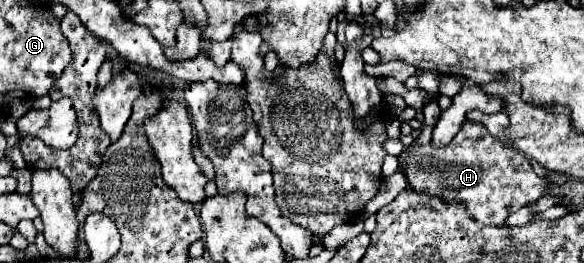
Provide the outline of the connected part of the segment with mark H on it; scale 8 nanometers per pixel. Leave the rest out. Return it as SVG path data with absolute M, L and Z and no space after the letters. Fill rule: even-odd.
M465 120L449 146L407 146L397 160L411 190L439 196L445 202L463 202L471 218L481 224L501 226L511 212L539 200L541 186L545 186L529 162L495 140L481 122Z

